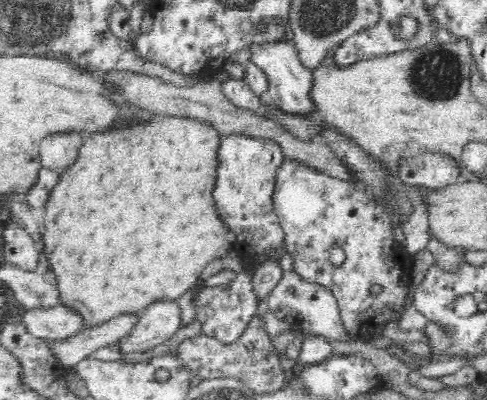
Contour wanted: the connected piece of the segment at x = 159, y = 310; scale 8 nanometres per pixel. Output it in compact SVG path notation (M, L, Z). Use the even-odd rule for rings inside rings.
M180 299L156 301L146 308L130 336L122 337L122 353L143 352L176 336L184 325Z

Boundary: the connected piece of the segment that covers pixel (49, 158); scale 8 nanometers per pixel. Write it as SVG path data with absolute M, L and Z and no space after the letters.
M56 131L42 138L39 144L41 166L61 171L68 168L84 143L82 134L80 131Z

